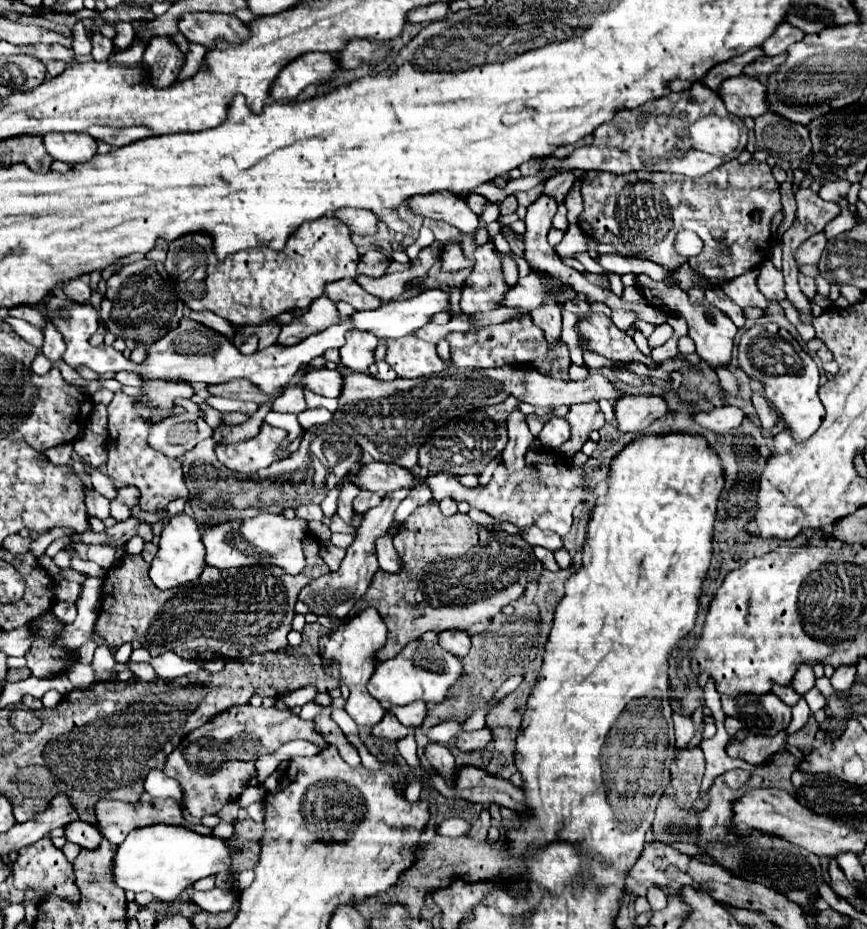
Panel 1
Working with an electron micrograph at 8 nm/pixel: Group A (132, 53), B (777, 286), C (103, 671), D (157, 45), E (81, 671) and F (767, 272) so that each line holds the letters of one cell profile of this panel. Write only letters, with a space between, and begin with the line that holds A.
A
B F
C
D
E

